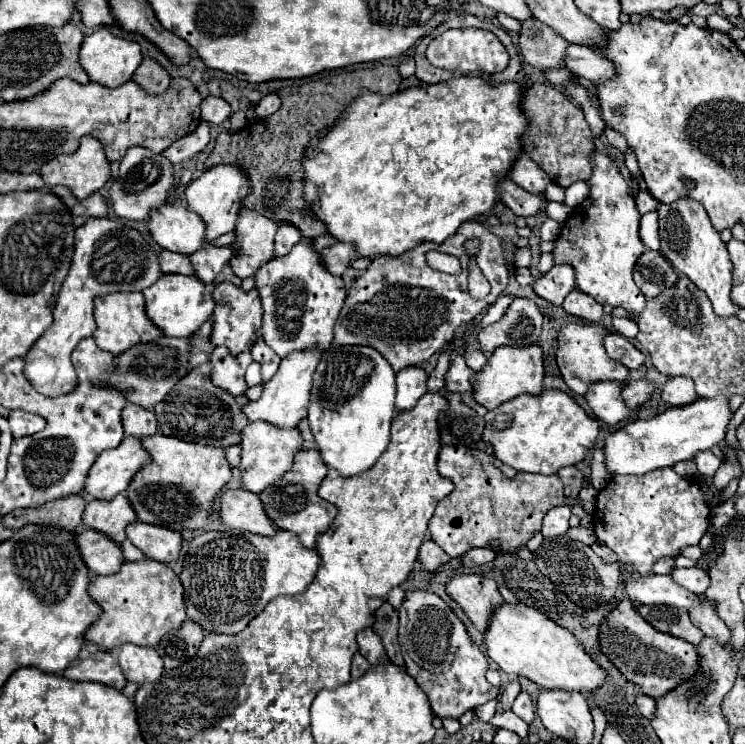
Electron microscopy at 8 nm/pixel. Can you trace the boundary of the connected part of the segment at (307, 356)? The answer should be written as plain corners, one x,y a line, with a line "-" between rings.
295,351
293,355
285,357
279,365
279,371
263,385
263,395
257,401
249,401
243,407
243,413
247,415
249,421
265,421
271,423
273,427
279,429
293,429
299,425
301,419
305,419
305,411
309,405
309,395
311,395
311,381
313,381
313,371
319,363
321,353
319,351

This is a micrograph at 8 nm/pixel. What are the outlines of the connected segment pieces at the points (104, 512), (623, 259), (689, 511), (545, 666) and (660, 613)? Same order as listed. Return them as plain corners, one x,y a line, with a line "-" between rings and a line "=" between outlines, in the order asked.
117,495
113,501
93,499
89,501
83,515
83,523
89,529
107,535
115,543
125,541
125,527
133,521
137,521
137,517
133,515
133,509
123,495
=
601,151
591,155
593,173
587,179
589,195
573,209
565,221
561,235
555,239
551,251
555,265
571,265
575,271
575,289
593,297
601,305
623,307
633,313
645,309
645,299
633,281
633,267
645,245
639,239
639,211
627,181
615,167
615,163
=
671,467
657,469
645,475
615,475
597,497
595,533
603,545
619,555
619,563
631,563
641,575
653,573
653,563
661,557
673,557
687,545
697,545
709,525
709,507
703,501
703,491
695,479
677,475
=
501,603
493,609
483,645
489,659
493,659
501,671
527,677
543,689
593,691
605,681
605,671
581,649
581,643
577,643
565,627
557,627
557,623
549,621
541,611
523,603
=
639,605
637,611
645,621
649,621
661,633
669,633
693,645
697,645
705,637
703,631
689,621
689,615
685,609
679,609
673,605

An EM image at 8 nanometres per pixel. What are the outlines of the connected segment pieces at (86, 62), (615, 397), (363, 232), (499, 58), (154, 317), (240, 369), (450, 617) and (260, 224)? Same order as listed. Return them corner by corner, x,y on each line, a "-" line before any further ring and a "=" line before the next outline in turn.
101,27
95,33
91,33
89,37
85,37
77,59
79,59
81,69
89,75
89,79
93,83
99,83
99,85
109,87
109,89
115,89
119,85
131,81
135,69
141,63
141,47
135,41
127,41
127,39
115,37
107,27
=
601,381
597,385
591,385
585,399
589,407
593,409
595,417
607,425
615,425
621,421
631,419
637,411
629,409
621,397
623,383
617,381
=
453,77
447,83
437,83
437,85
421,85
421,87
409,87
405,91
397,91
393,95
377,95
377,93
365,93
357,97
353,103
347,105
345,113
341,119
325,133
319,137
315,149
307,147
305,157
303,157
303,197
309,209
317,219
321,219
327,227
327,233
335,241
351,243
355,245
355,251
359,257
399,257
405,251
417,247
423,241
433,241
433,243
443,243
457,227
465,221
471,221
487,211
497,201
497,179
505,179
509,173
509,167
513,165
515,157
523,151
521,135
525,133
527,127
527,117
521,117
521,93
523,89
517,87
517,83
501,83
499,87
487,85
479,77
=
453,29
445,31
437,39
433,39
427,47
427,59
431,65
447,71
483,71
483,73
497,73
503,71
509,63
509,53
505,47
495,39
493,33
481,29
=
161,275
143,291
149,321
167,337
191,337
213,313
213,297
197,277
=
216,346
209,357
213,385
225,389
231,395
243,395
247,391
245,369
249,367
249,353
233,356
226,347
=
407,591
403,607
407,611
405,635
401,637
407,673
427,693
435,715
459,719
465,711
495,699
501,691
485,679
489,663
485,653
471,641
465,625
449,605
431,591
=
241,209
235,225
235,255
229,261
233,273
241,279
253,277
259,265
273,257
273,239
279,223
259,215
257,211

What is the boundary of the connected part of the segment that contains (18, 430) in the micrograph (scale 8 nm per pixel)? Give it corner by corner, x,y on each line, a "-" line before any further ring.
17,409
17,411
11,411
9,425
11,425
11,431
13,431
13,439
21,439
21,437
35,435
35,433
43,431
43,427
47,423
41,415
33,415
33,413
25,413
25,411

